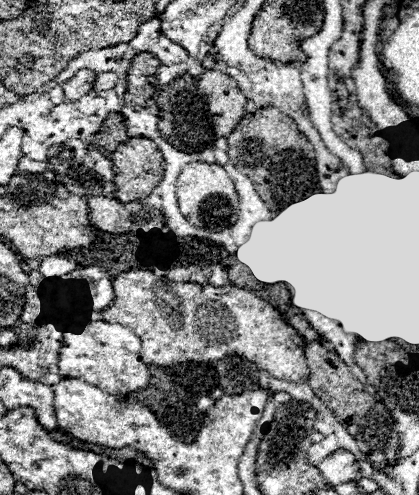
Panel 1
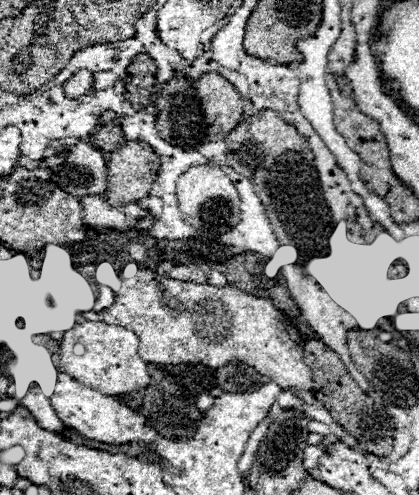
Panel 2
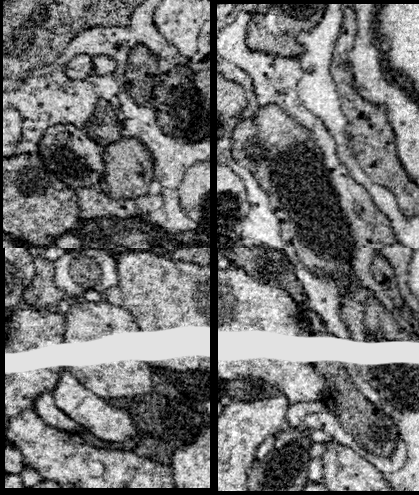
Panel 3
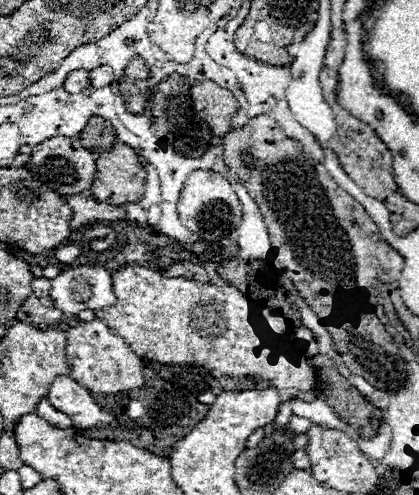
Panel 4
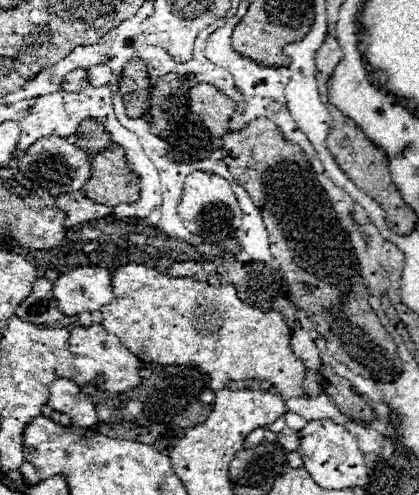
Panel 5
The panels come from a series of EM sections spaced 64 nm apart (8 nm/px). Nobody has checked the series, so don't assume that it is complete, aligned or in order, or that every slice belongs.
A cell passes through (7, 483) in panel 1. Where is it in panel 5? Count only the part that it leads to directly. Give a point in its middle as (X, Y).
(16, 383)

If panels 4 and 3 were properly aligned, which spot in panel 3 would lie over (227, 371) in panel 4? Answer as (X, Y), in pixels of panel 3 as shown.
(236, 380)

